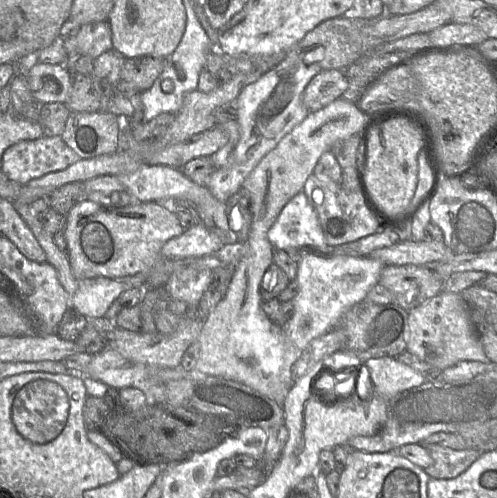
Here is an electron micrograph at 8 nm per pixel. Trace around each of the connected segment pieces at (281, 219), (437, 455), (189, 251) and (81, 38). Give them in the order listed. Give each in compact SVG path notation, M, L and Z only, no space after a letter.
M304 191L284 206L267 236L274 249L286 250L297 262L303 249L334 251L334 247L327 244L317 213Z
M429 445L427 449L433 463L424 469L430 478L452 479L466 471L480 456L472 449L455 450L439 445Z
M199 222L182 235L168 240L161 254L164 259L171 261L200 258L217 252L222 246L221 239Z
M108 21L82 25L75 38L80 53L94 60L113 48L112 32Z

